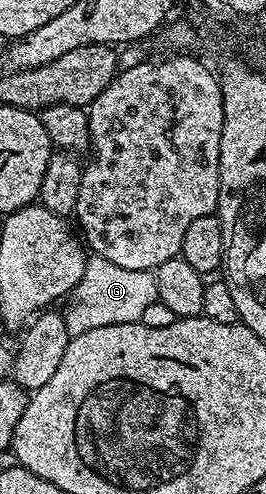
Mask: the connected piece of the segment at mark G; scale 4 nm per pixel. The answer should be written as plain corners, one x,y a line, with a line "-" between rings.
101,255
87,260
81,280
70,294
72,304
63,312
69,336
81,335
90,329
102,329
102,325
139,323
142,312
158,300
158,281
151,271
122,269
114,261
106,261

